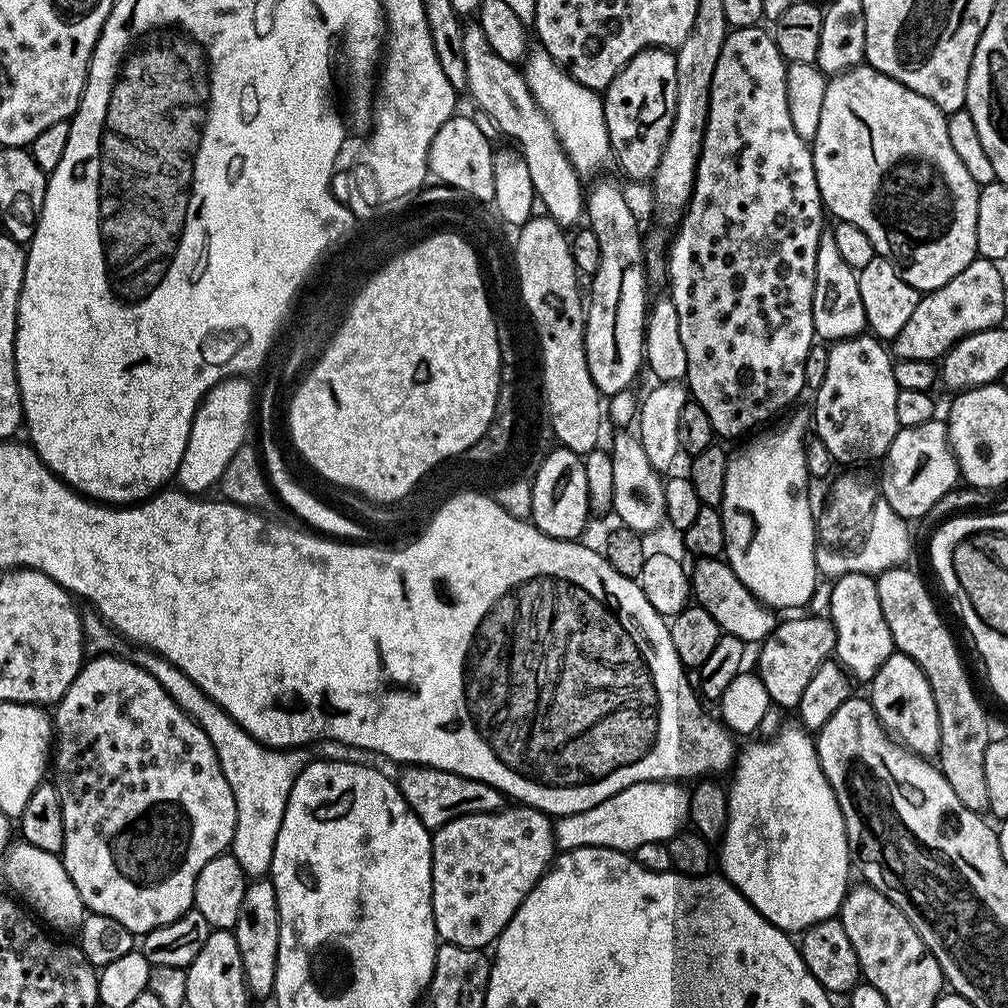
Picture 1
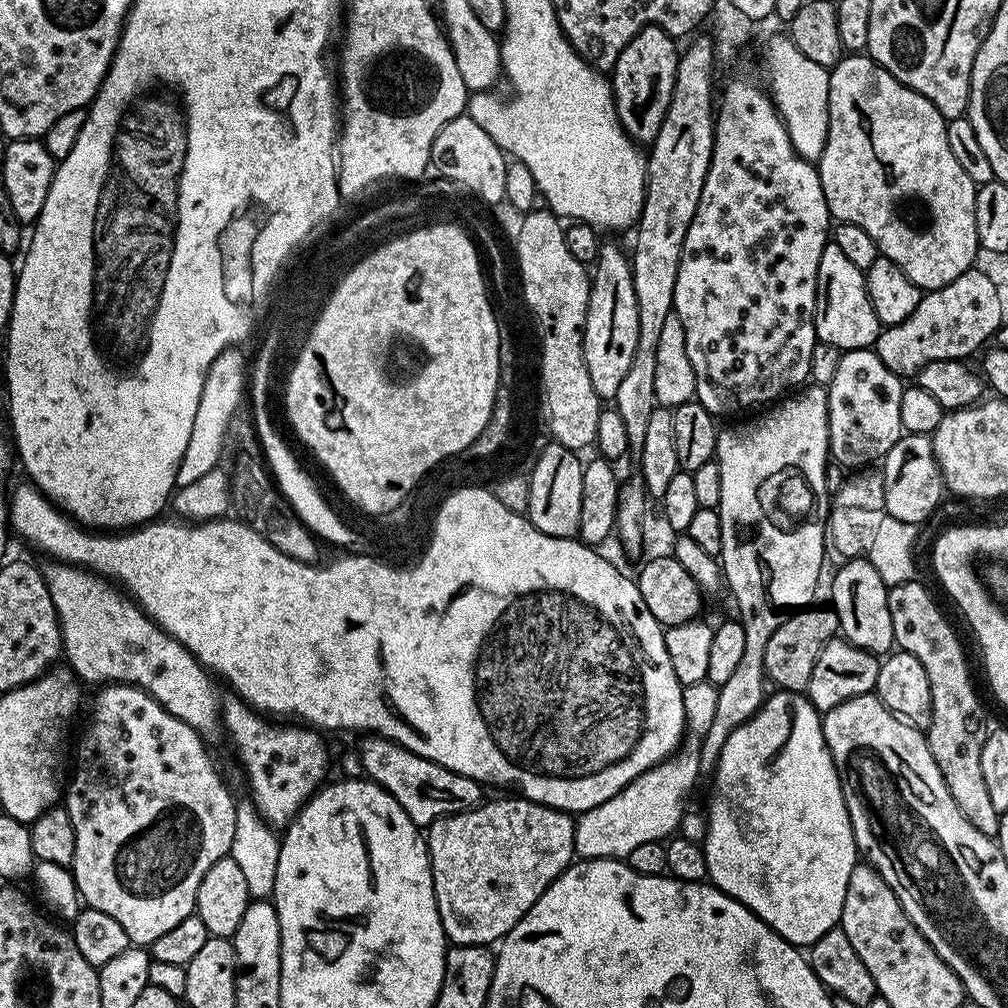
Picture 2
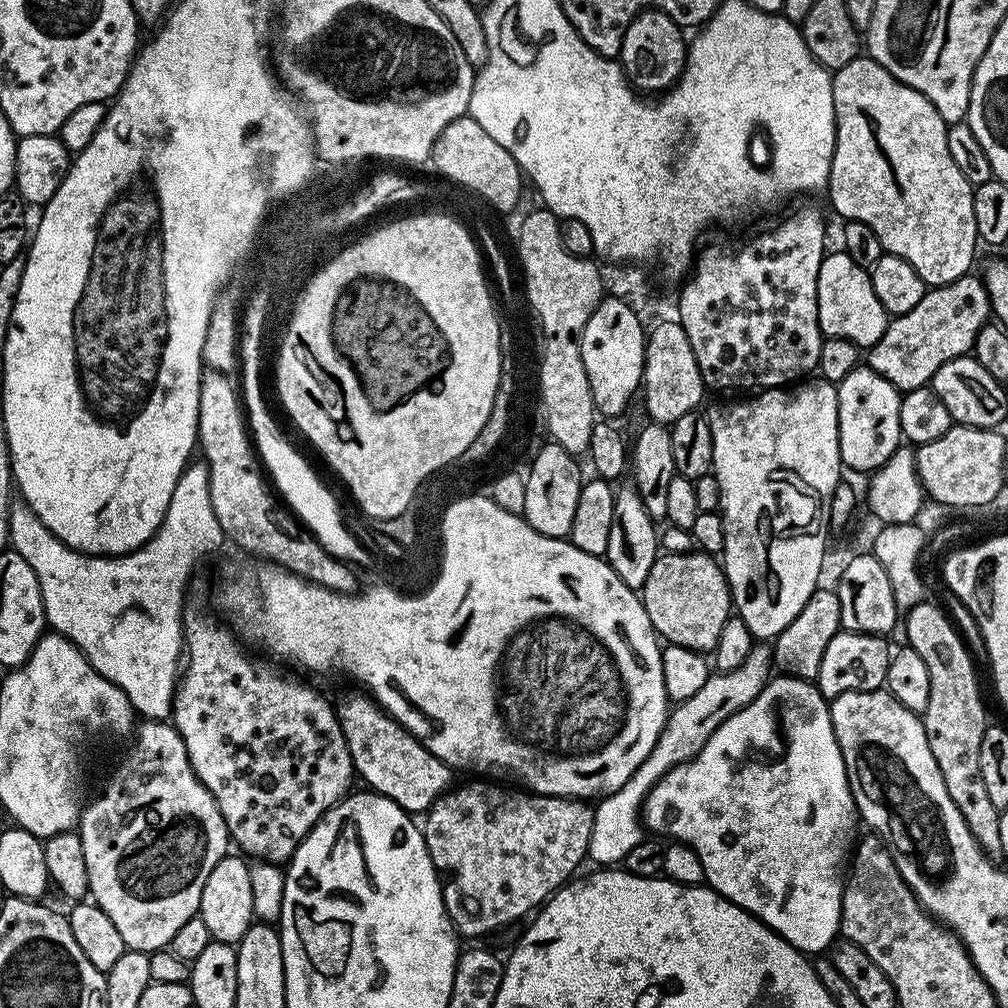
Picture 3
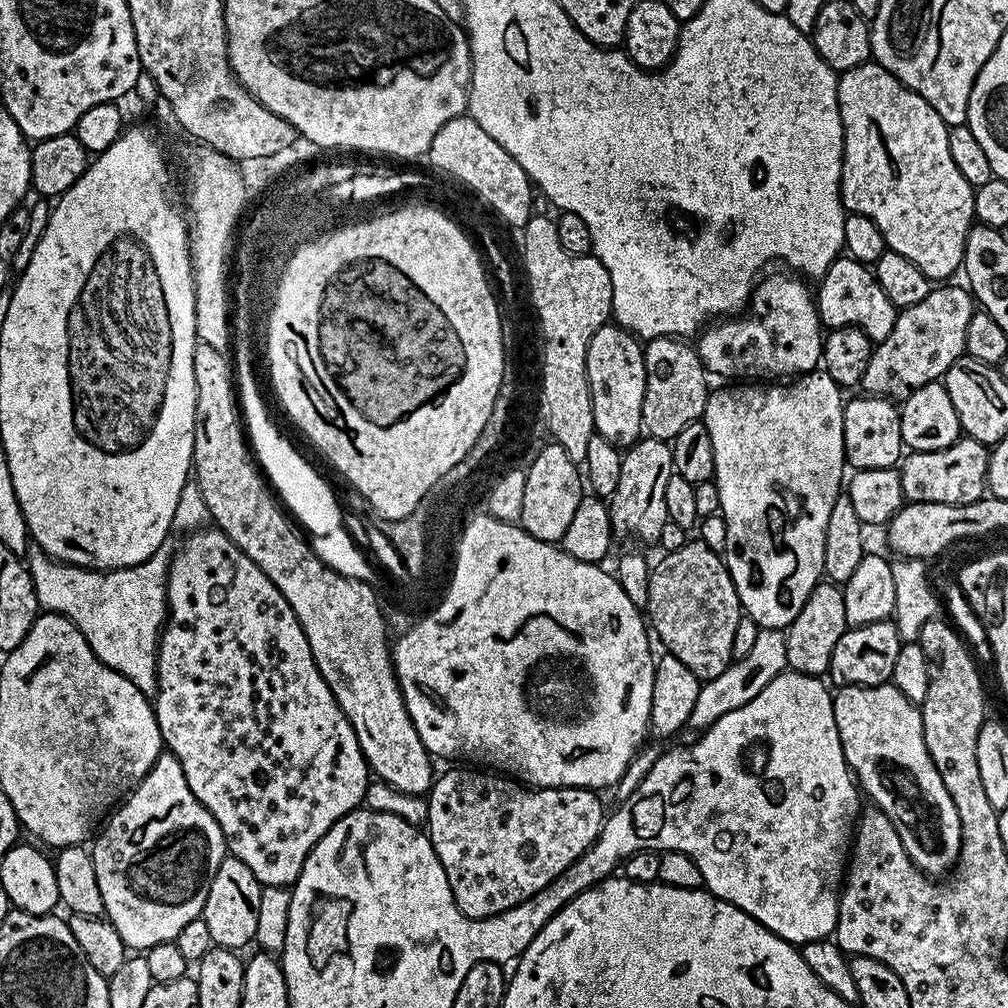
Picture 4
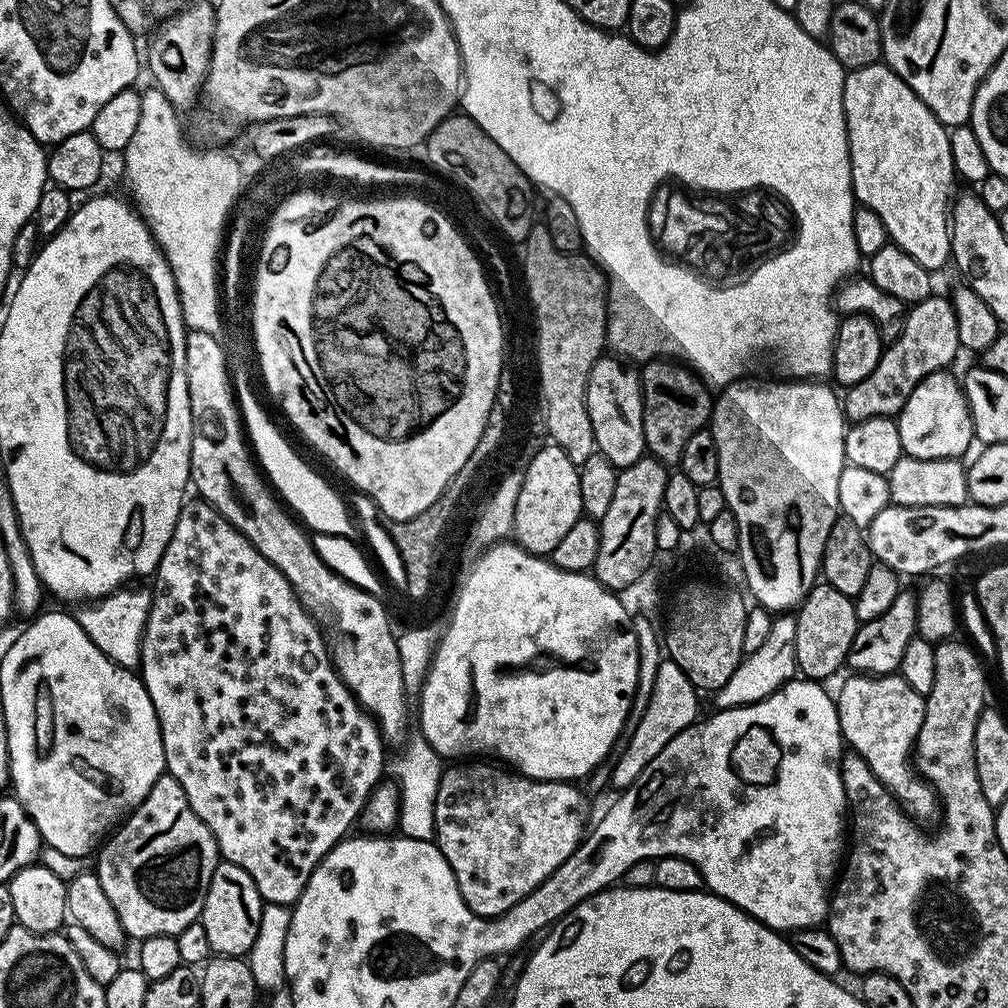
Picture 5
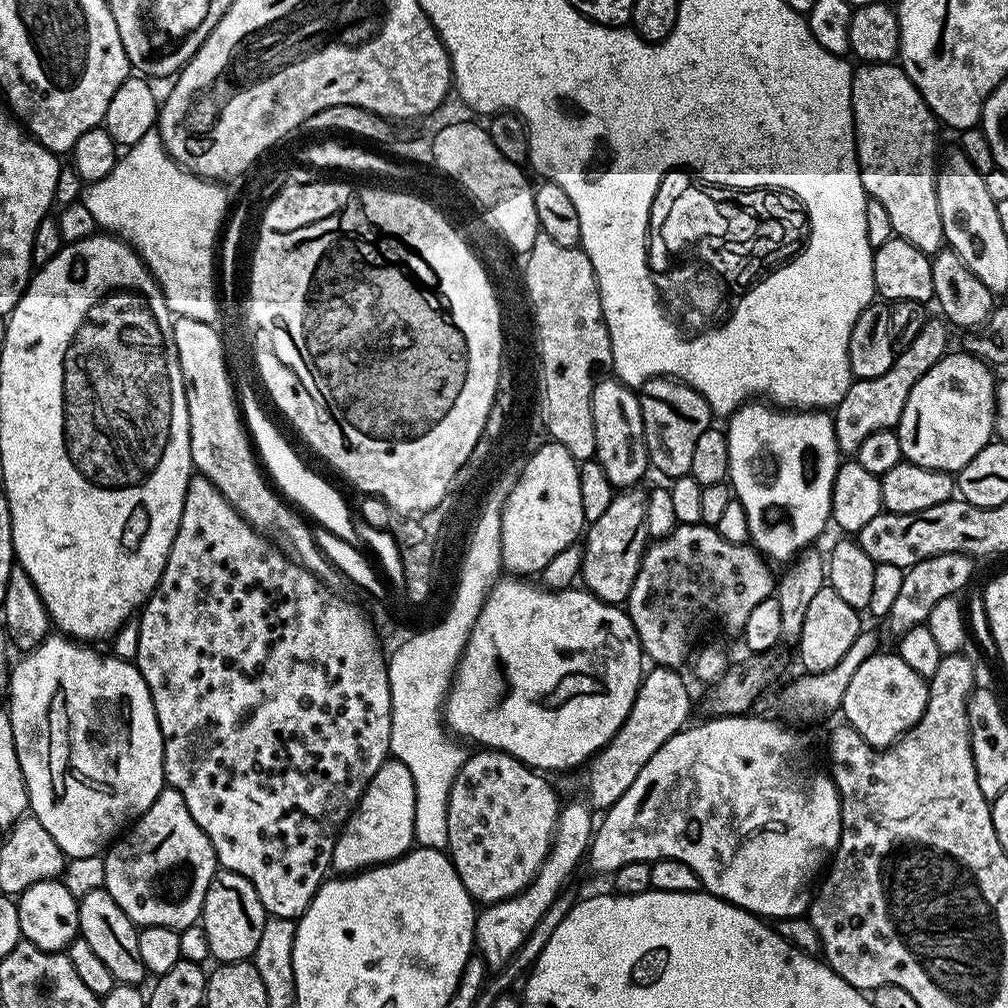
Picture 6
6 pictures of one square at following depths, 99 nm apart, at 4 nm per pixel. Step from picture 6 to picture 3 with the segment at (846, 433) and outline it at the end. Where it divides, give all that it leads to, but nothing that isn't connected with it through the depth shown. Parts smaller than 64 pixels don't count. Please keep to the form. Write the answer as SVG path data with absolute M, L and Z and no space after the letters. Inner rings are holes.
M969 274L949 284L929 287L914 310L889 319L880 341L867 349L867 367L882 374L901 393L931 385L943 363L971 353L978 330L991 316L992 303L979 275Z

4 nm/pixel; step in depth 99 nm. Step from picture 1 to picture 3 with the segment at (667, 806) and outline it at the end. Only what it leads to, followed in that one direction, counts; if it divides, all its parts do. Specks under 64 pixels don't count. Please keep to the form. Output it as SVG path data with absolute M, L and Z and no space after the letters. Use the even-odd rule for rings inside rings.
M764 642L757 643L750 650L746 662L738 666L738 670L709 675L707 682L696 693L679 701L669 711L662 734L658 734L658 742L654 742L654 750L650 750L642 766L638 766L638 770L630 774L628 781L617 792L603 797L595 805L594 826L590 830L590 846L587 854L587 859L596 863L593 865L619 865L626 858L626 854L630 854L630 850L638 846L638 842L642 839L642 805L648 797L649 790L667 772L674 770L674 766L693 760L710 738L710 734L714 734L714 730L722 726L727 716L741 712L764 689L773 672L771 647Z

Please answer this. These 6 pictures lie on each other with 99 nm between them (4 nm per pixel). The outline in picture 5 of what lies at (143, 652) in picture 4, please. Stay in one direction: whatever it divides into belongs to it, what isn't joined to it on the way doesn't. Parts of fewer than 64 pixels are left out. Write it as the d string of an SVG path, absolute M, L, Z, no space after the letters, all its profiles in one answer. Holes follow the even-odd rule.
M136 586L118 588L104 599L81 607L84 609L78 612L78 619L82 630L86 630L90 642L94 642L94 646L98 646L98 650L102 650L106 658L110 658L118 666L136 670L140 667L140 643L144 637L146 618L152 605L152 594L151 591L143 592L140 588L132 587Z

